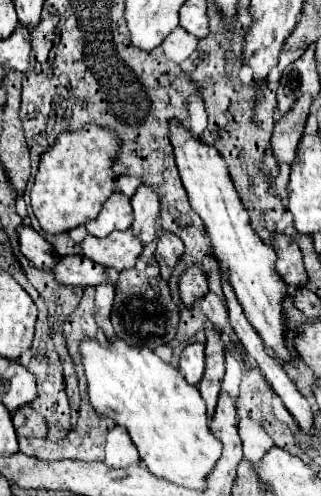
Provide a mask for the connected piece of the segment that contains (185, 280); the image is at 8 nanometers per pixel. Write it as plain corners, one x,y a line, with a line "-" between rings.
190,267
182,279
180,279
180,297
182,303
192,309
196,301
200,301
200,291
204,291
204,295
208,293
208,281
204,277
204,273
198,267

